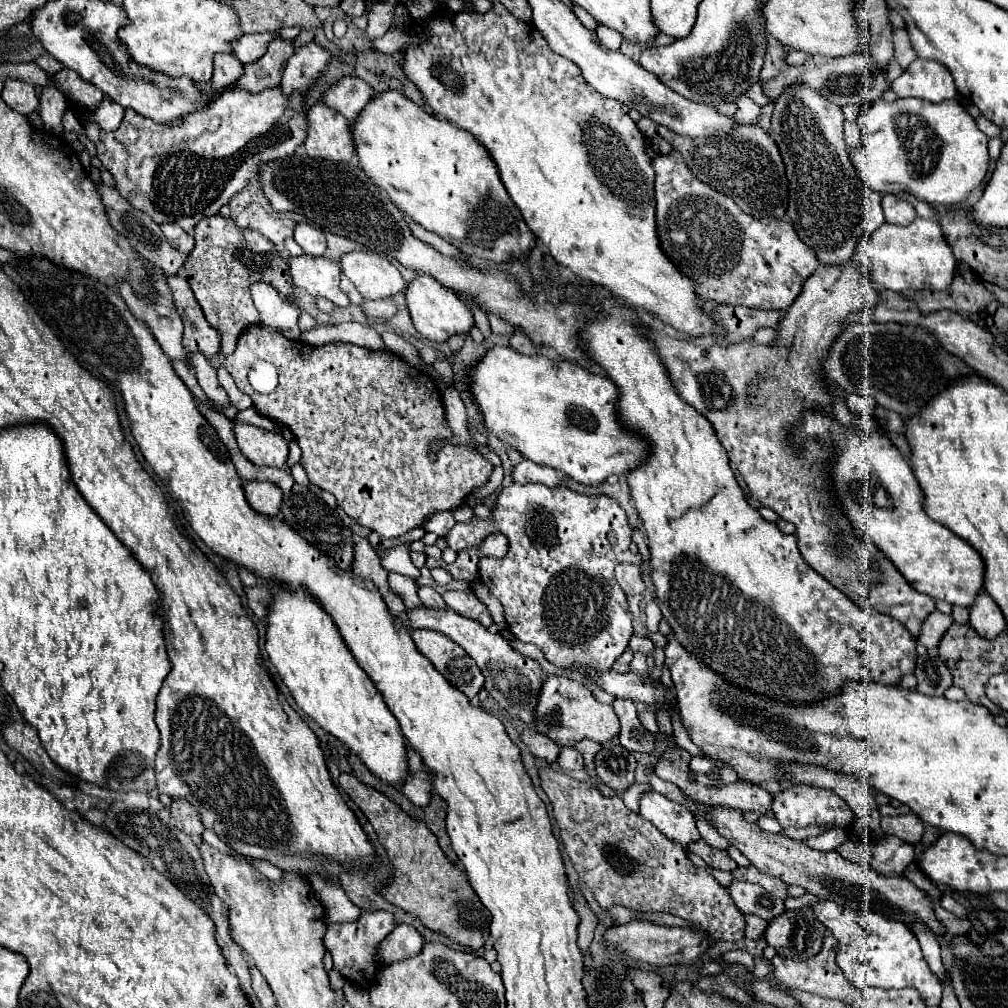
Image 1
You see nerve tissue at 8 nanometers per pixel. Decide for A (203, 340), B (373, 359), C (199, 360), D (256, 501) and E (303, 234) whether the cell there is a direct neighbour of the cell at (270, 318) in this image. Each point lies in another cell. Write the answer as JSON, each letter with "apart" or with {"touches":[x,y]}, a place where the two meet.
{"A":"apart","B":{"touches":[278,332]},"C":"apart","D":"apart","E":"apart"}

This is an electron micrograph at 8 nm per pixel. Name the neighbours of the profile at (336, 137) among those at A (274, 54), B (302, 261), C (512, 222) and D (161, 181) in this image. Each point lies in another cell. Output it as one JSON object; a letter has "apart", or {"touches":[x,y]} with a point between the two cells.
{"A":"apart","B":"apart","C":{"touches":[353,140]},"D":{"touches":[307,129]}}

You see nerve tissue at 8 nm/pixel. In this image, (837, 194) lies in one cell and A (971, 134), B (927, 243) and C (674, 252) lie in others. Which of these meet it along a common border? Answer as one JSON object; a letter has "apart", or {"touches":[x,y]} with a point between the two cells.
{"A":{"touches":[857,172]},"B":{"touches":[861,241]},"C":{"touches":[802,240]}}

